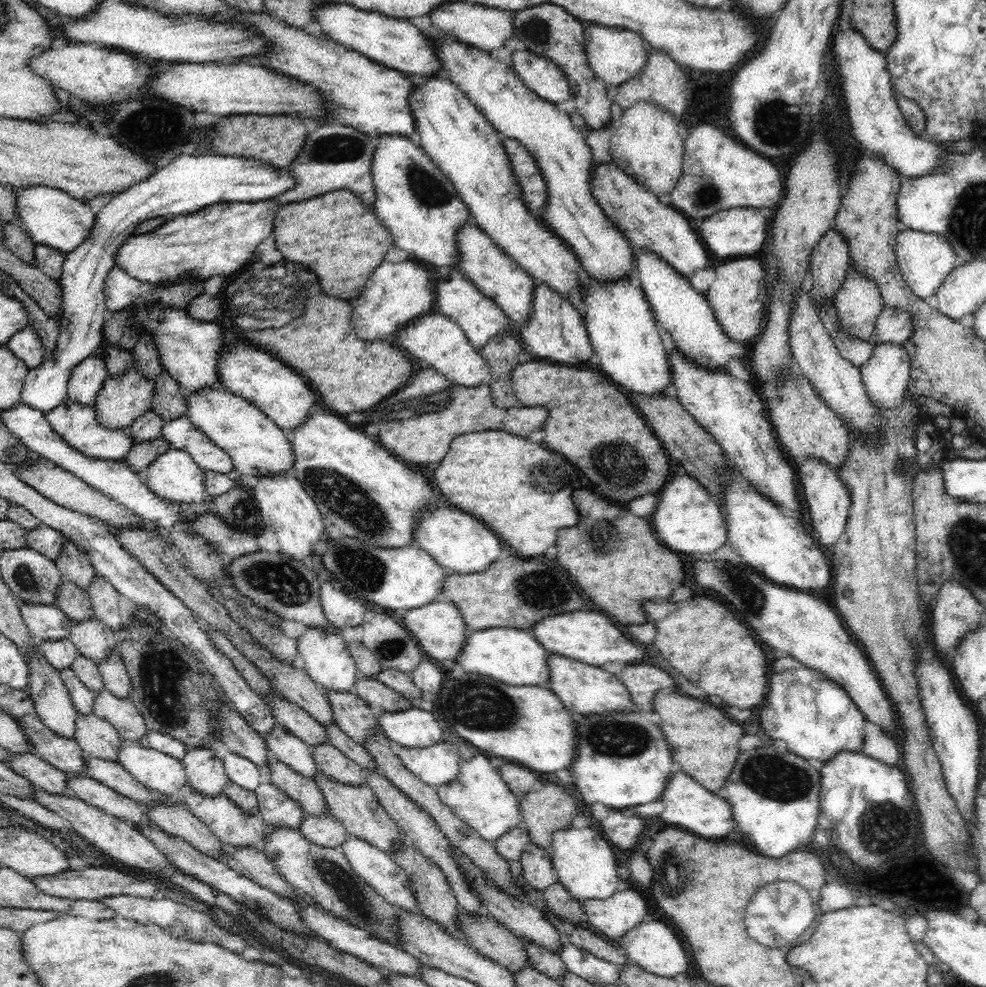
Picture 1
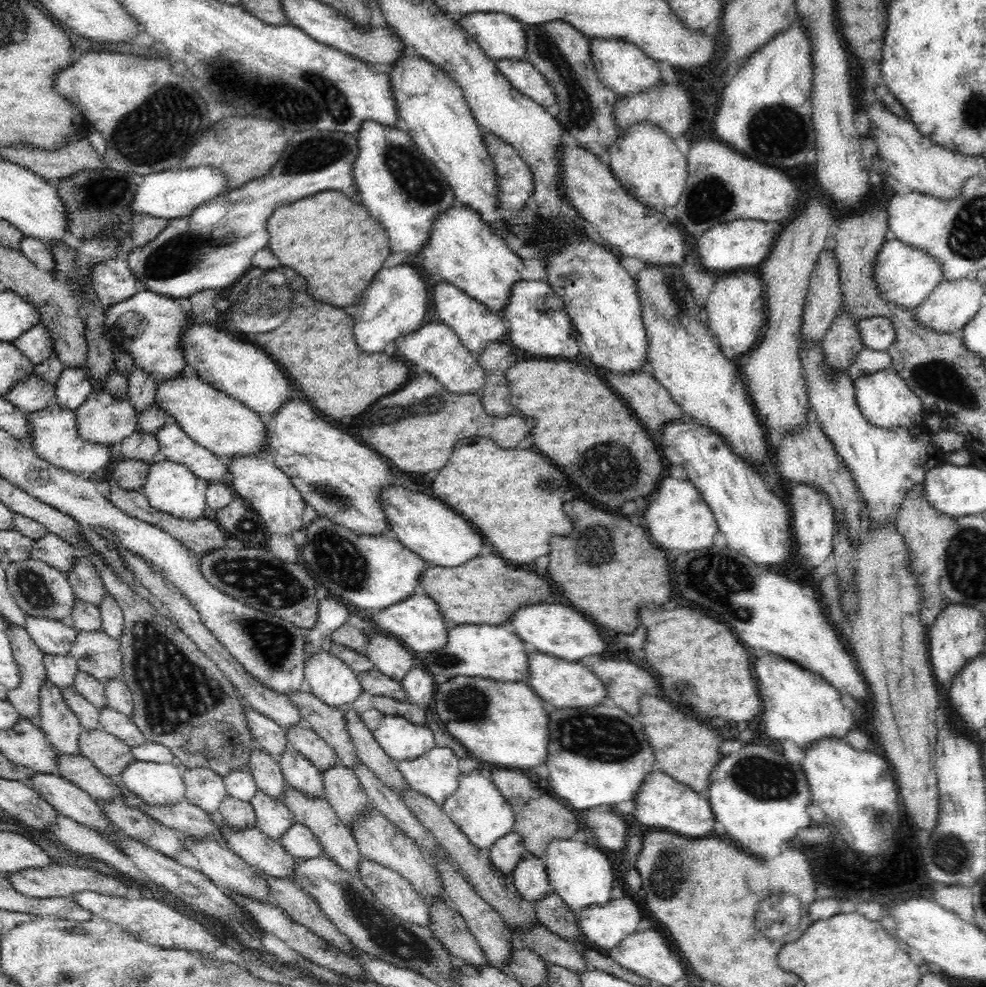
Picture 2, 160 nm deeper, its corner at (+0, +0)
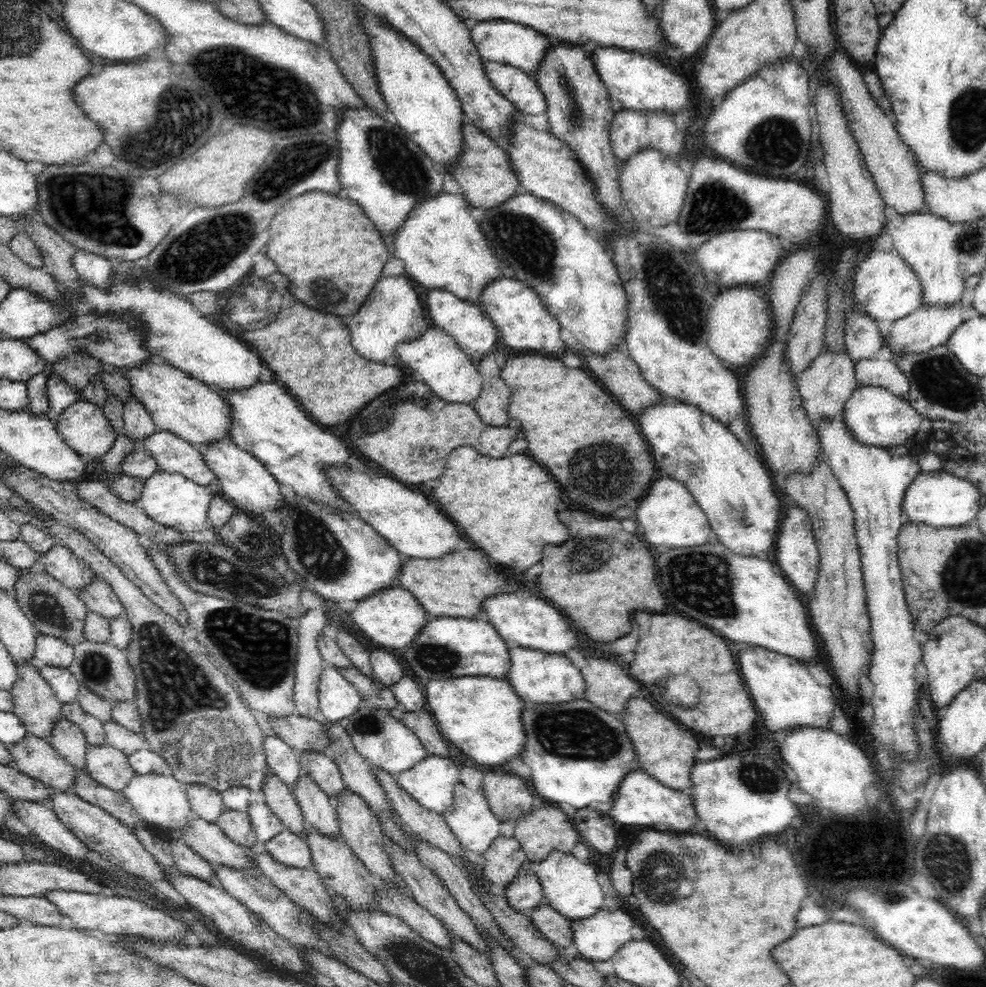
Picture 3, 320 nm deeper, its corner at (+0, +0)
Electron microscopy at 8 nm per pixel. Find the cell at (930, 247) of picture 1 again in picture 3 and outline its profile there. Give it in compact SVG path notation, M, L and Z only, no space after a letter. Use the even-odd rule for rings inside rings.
M896 249L889 252L874 250L858 263L852 276L855 308L859 308L874 320L898 320L912 314L922 306L923 292L916 273L906 265L906 261L897 254Z

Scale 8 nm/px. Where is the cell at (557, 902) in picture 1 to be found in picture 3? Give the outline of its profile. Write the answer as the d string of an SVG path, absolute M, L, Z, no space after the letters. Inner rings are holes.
M549 904L538 906L529 913L531 923L557 948L574 943L572 920L562 916Z

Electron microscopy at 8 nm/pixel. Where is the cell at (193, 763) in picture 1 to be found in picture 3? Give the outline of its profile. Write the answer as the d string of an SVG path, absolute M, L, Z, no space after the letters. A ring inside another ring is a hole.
M187 784L182 788L188 797L193 815L208 823L217 823L222 812L227 809L221 792L206 784Z

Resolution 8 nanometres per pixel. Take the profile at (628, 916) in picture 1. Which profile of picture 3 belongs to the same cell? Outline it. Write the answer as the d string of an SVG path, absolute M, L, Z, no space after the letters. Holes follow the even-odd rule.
M600 909L594 916L590 918L582 918L580 920L572 921L573 939L579 952L579 957L585 960L592 960L594 962L604 962L604 960L610 960L619 948L622 948L626 942L631 940L631 930L634 928L634 920L632 916L628 916L624 910L612 910L610 912L606 909Z

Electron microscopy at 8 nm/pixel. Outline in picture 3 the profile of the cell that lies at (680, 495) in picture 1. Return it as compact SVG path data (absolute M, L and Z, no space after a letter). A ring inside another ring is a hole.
M663 476L653 482L648 492L642 498L640 506L636 508L635 522L638 522L638 532L644 540L652 546L666 546L666 548L686 548L698 546L708 540L710 526L704 512L696 506L694 498L680 482Z

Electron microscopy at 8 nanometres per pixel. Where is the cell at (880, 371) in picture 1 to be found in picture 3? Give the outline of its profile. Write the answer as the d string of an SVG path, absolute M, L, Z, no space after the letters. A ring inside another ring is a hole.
M879 386L857 387L845 402L843 421L853 440L864 446L886 450L913 443L918 432L932 432L931 420L918 414L908 400L894 396L887 388Z

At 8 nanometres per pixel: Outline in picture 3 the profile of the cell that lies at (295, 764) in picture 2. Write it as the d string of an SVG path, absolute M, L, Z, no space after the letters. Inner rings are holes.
M307 774L296 780L293 793L307 827L328 838L341 834L335 802Z

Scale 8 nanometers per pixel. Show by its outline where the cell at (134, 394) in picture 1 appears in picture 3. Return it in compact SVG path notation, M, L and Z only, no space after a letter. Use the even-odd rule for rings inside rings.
M82 398L53 421L64 442L84 459L103 457L118 438L104 416L103 407Z

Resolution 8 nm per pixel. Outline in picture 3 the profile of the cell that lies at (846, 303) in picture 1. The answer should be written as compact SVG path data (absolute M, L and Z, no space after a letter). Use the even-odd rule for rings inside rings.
M823 349L798 379L798 392L805 413L816 429L820 420L843 414L845 402L858 387L855 381L855 362L845 350L833 352Z

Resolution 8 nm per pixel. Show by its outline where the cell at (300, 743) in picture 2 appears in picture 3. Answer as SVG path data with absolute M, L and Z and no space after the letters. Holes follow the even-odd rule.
M329 752L298 753L298 761L307 774L331 800L344 790L345 782L339 766Z

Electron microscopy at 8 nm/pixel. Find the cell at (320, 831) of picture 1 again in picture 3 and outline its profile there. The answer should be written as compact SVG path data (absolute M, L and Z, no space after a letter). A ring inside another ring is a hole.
M289 830L280 831L264 842L267 852L276 862L294 868L312 868L312 853L306 839L302 840Z

